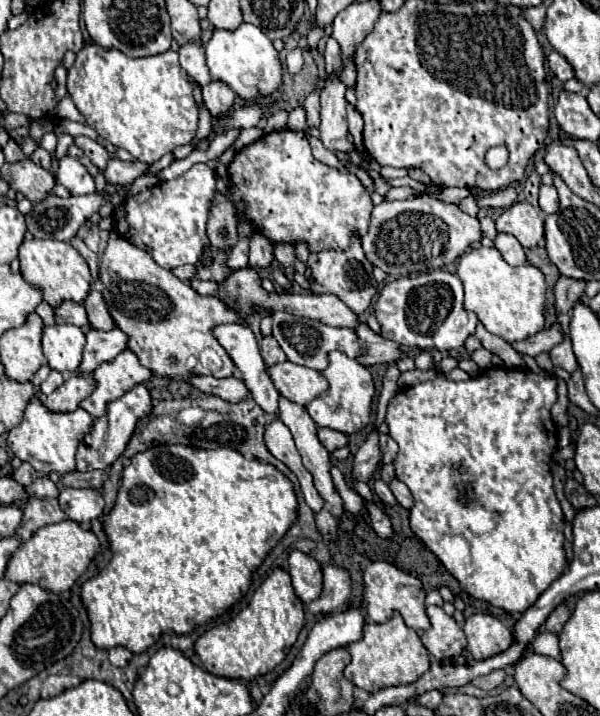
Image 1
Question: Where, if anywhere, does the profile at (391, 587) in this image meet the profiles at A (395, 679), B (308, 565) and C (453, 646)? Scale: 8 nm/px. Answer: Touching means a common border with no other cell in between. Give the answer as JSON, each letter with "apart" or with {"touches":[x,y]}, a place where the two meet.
{"A":{"touches":[391,617]},"B":"apart","C":{"touches":[428,619]}}

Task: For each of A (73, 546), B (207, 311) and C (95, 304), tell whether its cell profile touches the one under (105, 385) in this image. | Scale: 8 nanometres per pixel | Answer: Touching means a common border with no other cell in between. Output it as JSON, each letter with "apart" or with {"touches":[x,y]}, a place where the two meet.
{"A":"apart","B":{"touches":[140,360]},"C":"apart"}

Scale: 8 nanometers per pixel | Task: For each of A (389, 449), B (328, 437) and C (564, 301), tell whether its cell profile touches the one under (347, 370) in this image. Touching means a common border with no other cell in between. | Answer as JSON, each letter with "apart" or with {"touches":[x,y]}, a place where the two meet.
{"A":"apart","B":{"touches":[333,429]},"C":"apart"}

